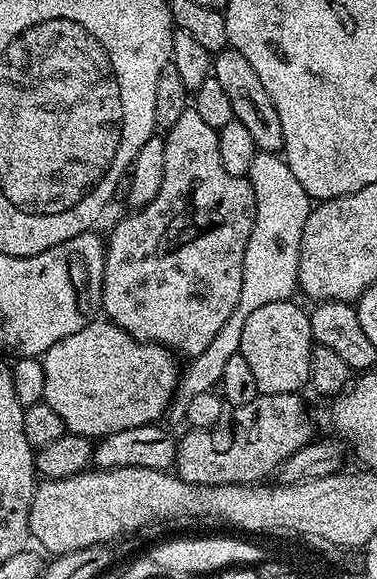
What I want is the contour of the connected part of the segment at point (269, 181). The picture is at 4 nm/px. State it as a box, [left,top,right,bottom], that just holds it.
[167,152,311,423]

